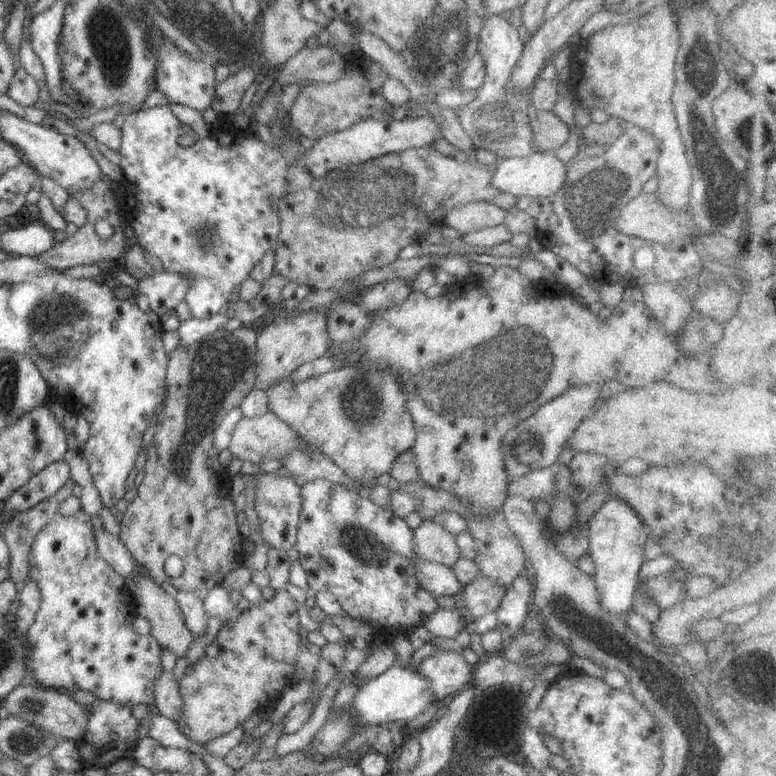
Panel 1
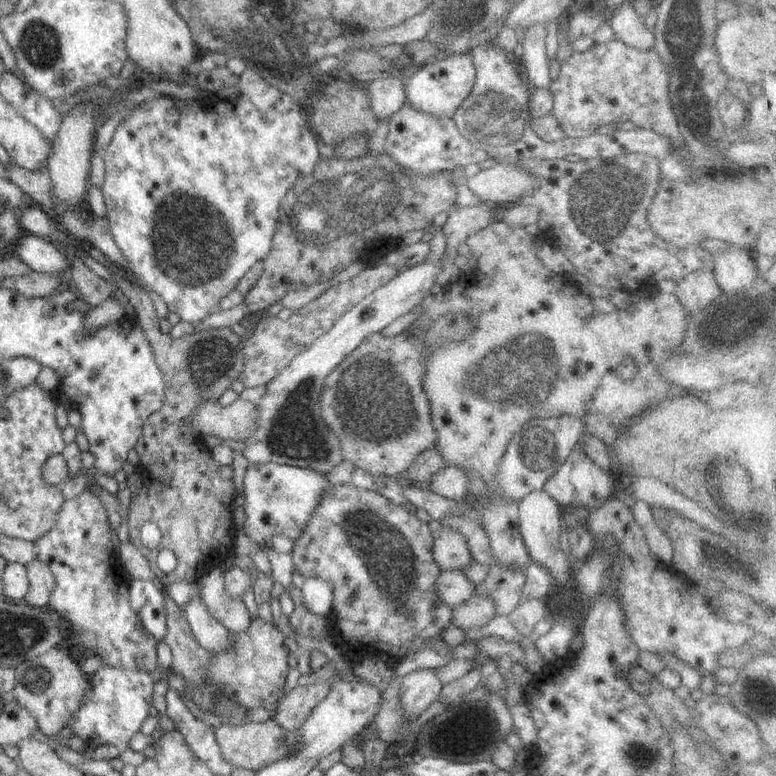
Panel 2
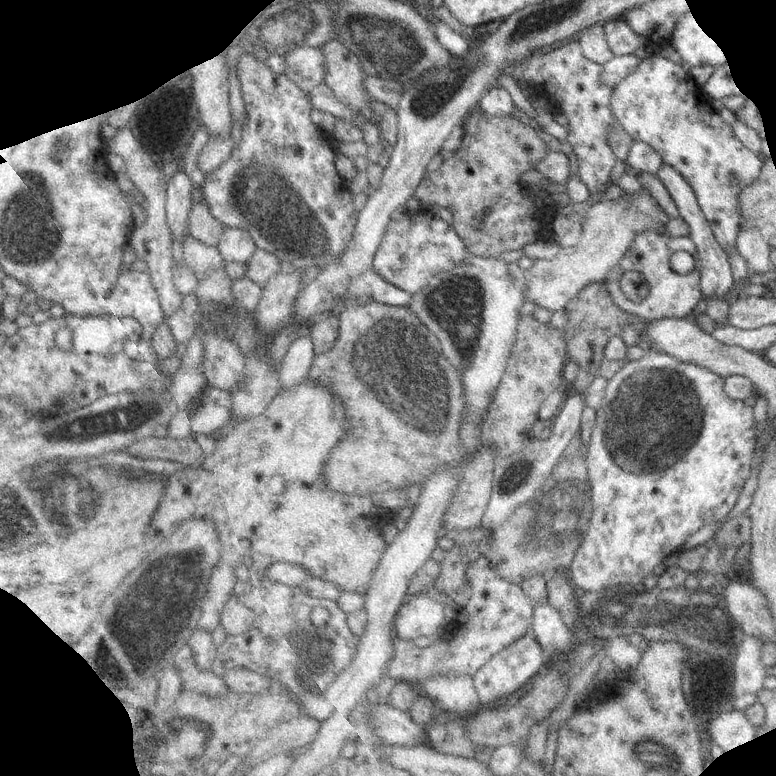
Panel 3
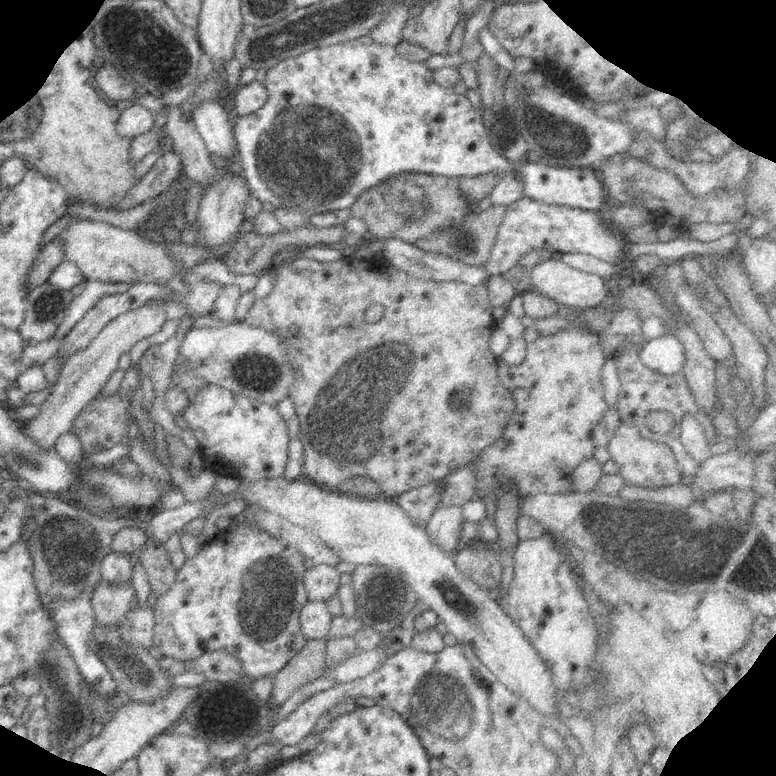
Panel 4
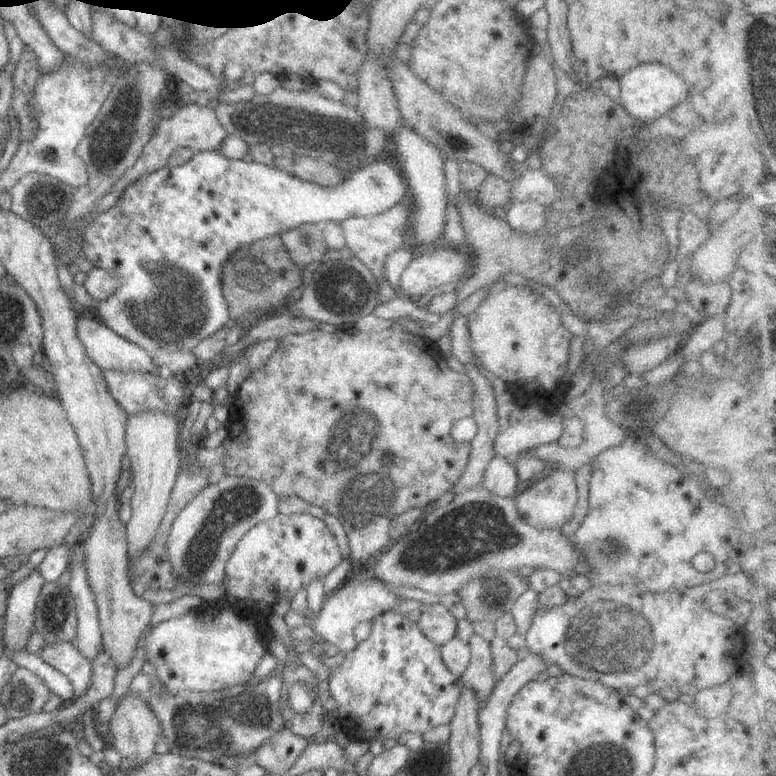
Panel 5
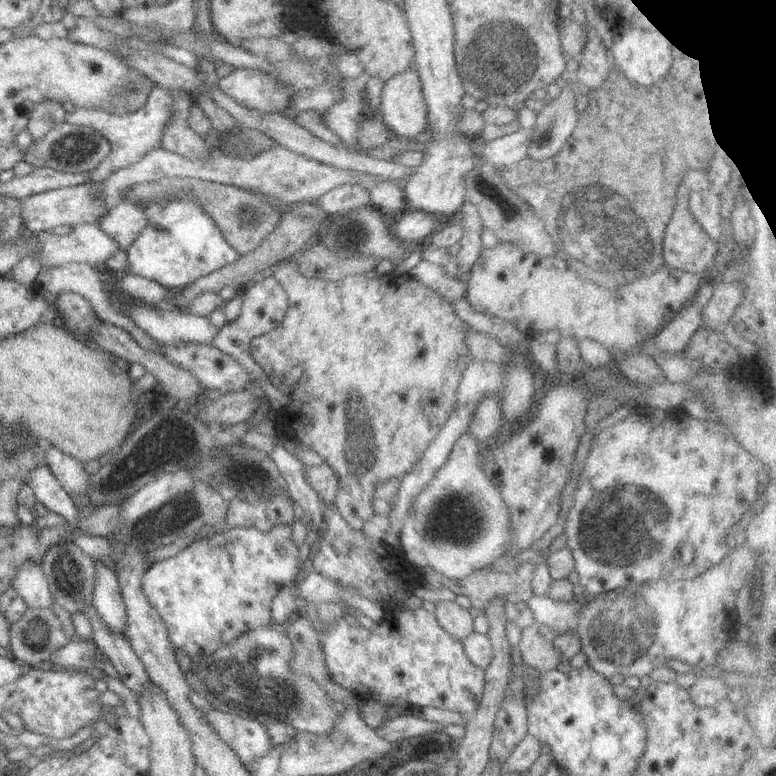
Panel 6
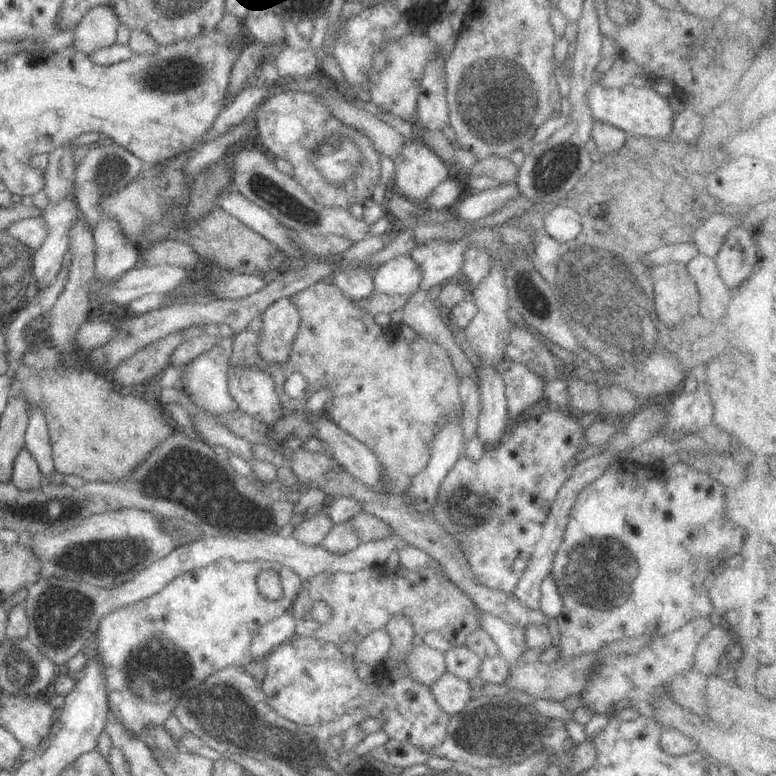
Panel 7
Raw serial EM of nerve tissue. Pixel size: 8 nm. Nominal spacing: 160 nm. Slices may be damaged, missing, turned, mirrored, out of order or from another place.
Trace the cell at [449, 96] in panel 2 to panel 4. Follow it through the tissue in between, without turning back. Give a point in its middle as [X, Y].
[337, 120]

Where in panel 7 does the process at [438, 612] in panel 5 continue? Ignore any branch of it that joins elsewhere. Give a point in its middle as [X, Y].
[425, 665]

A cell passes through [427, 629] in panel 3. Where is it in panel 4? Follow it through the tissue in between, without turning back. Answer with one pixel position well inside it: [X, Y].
[579, 289]

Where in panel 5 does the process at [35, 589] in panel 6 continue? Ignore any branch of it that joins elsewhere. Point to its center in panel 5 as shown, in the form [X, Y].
[22, 599]

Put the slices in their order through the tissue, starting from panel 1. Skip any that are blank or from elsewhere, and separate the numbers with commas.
1, 2, 3, 4, 5, 6, 7

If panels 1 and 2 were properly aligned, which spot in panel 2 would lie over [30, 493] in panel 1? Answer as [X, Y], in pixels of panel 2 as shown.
[34, 481]

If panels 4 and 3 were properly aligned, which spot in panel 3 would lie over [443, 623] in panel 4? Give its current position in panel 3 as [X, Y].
[166, 353]

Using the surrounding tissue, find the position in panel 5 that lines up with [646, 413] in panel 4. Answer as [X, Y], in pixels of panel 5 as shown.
[601, 298]

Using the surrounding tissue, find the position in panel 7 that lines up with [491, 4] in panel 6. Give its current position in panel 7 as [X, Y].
[499, 40]

